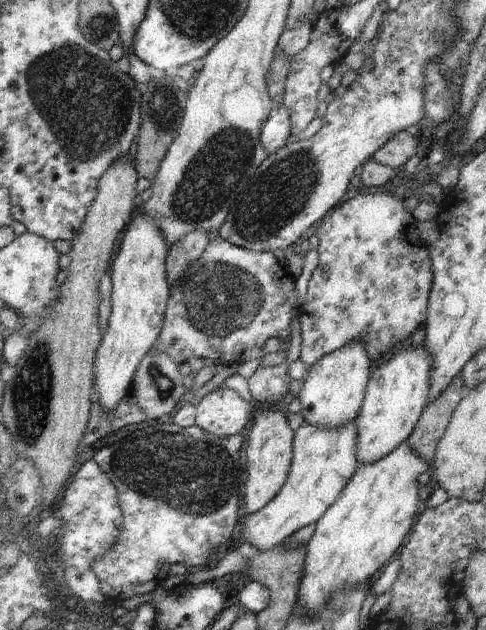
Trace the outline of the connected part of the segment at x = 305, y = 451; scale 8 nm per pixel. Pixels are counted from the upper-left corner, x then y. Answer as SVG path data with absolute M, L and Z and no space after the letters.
M355 420L342 427L315 427L304 422L294 435L293 459L280 492L257 513L248 515L241 538L252 550L266 552L282 545L296 531L318 522L334 504L346 483L355 473L357 426Z

